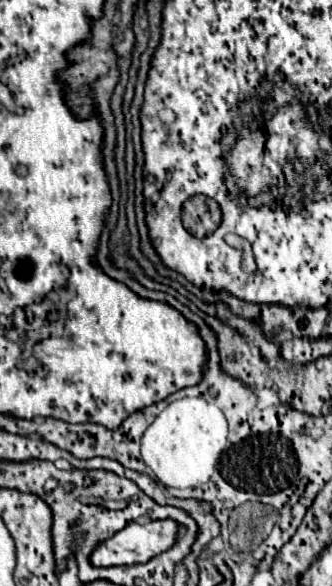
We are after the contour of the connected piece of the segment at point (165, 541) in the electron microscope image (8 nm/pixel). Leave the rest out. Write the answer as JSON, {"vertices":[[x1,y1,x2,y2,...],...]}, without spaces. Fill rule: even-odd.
{"vertices":[[157,519,147,523,129,523,123,531,115,533,111,539,103,541,91,555,91,563,95,567,111,567,111,565,135,565,135,563,147,563,155,555,171,549,177,541,177,535,181,531,181,525,173,519]]}

